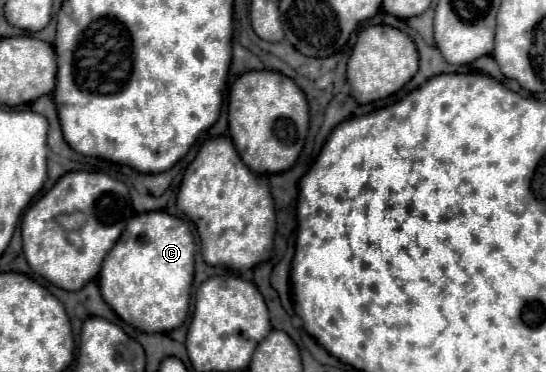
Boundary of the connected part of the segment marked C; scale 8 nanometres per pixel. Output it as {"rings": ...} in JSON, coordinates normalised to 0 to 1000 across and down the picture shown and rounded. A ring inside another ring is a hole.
{"rings":[[[271,567],[251,575],[233,594],[223,637],[187,707],[179,755],[190,809],[216,841],[220,858],[227,858],[231,868],[264,895],[311,895],[341,863],[352,745],[355,745],[355,642],[344,605],[304,567]]]}

